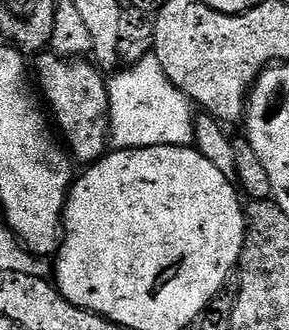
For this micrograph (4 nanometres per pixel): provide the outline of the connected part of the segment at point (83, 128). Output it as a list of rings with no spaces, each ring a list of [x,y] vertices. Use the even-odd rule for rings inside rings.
[[[43,53],[38,56],[37,62],[39,62],[39,83],[43,86],[42,98],[45,103],[47,98],[46,106],[49,108],[50,118],[70,158],[76,164],[96,163],[108,154],[111,130],[108,80],[104,72],[94,62],[83,57],[64,57],[54,53]]]

